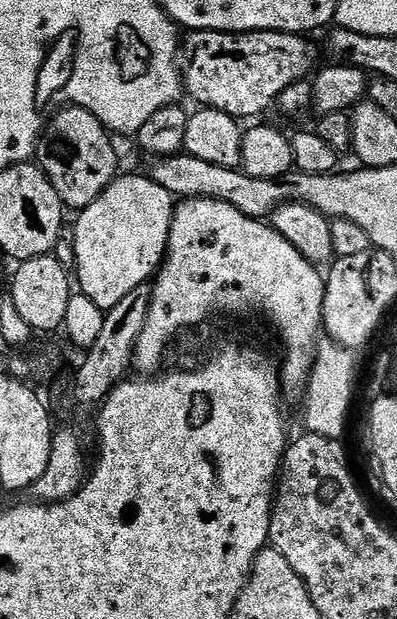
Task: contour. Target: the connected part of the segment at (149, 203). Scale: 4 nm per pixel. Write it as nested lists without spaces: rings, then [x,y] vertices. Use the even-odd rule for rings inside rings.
[[[119,175],[86,208],[77,213],[78,224],[73,225],[75,232],[75,266],[76,266],[76,284],[80,287],[81,295],[92,298],[96,306],[103,310],[108,310],[116,306],[116,302],[132,294],[136,286],[147,283],[161,268],[163,260],[166,258],[166,247],[170,237],[170,227],[176,207],[175,197],[171,196],[164,186],[150,179],[149,175],[125,176]]]

